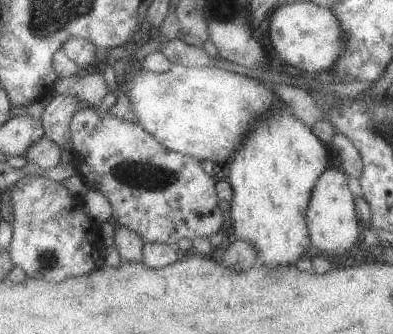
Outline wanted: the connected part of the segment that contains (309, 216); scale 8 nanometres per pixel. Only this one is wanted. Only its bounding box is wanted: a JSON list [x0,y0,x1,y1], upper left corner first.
[305,169,358,257]

